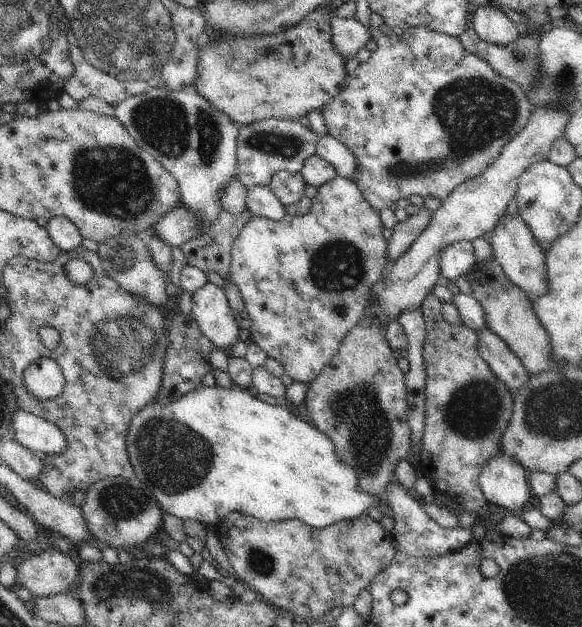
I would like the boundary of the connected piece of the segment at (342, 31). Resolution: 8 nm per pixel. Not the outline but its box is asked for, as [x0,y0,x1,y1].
[331,16,372,63]

